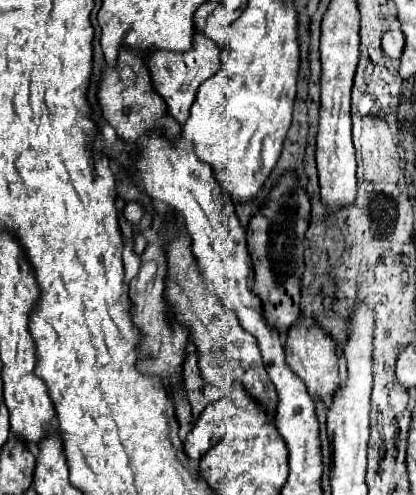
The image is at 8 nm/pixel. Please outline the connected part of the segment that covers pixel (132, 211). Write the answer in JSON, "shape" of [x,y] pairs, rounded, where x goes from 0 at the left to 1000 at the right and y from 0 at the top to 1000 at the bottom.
{"shape":[[[315,406],[315,410],[300,414],[300,442],[315,446],[315,451],[334,451],[339,438],[344,438],[344,430],[349,430],[349,422],[334,410],[325,410],[325,406]]]}

